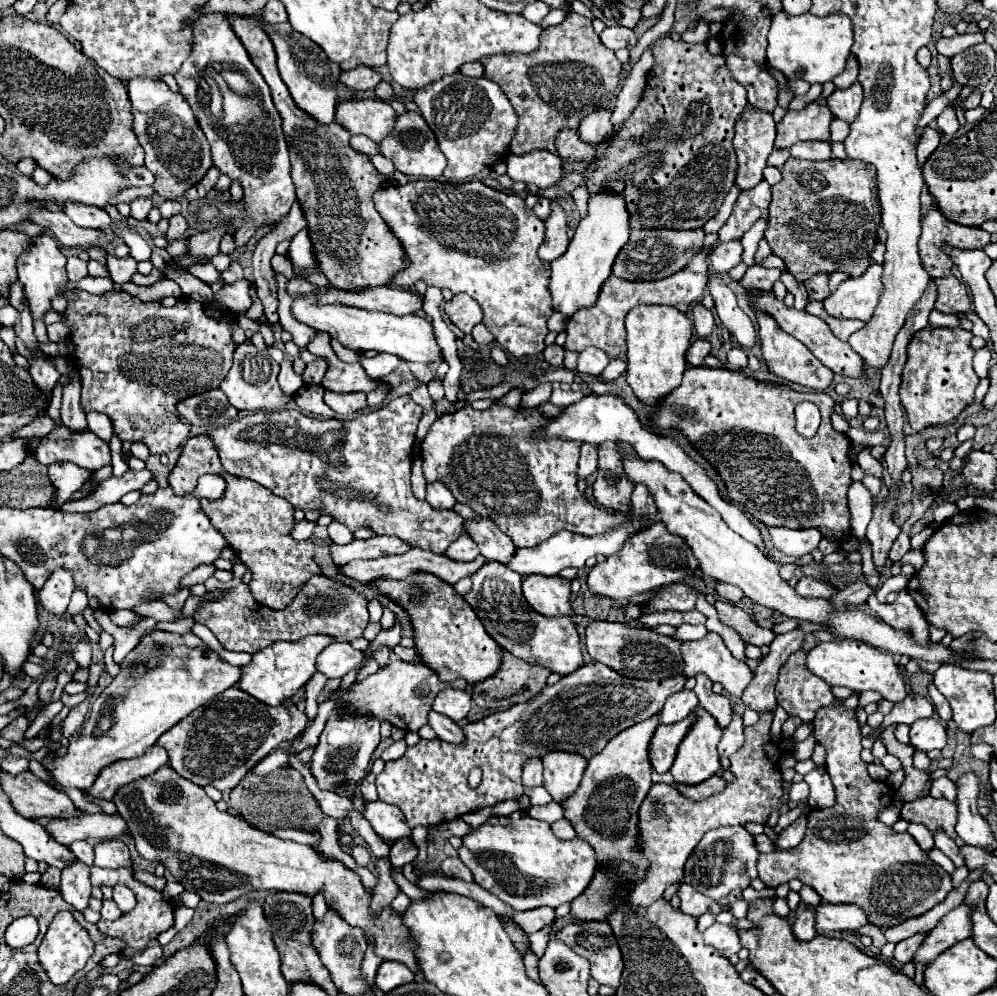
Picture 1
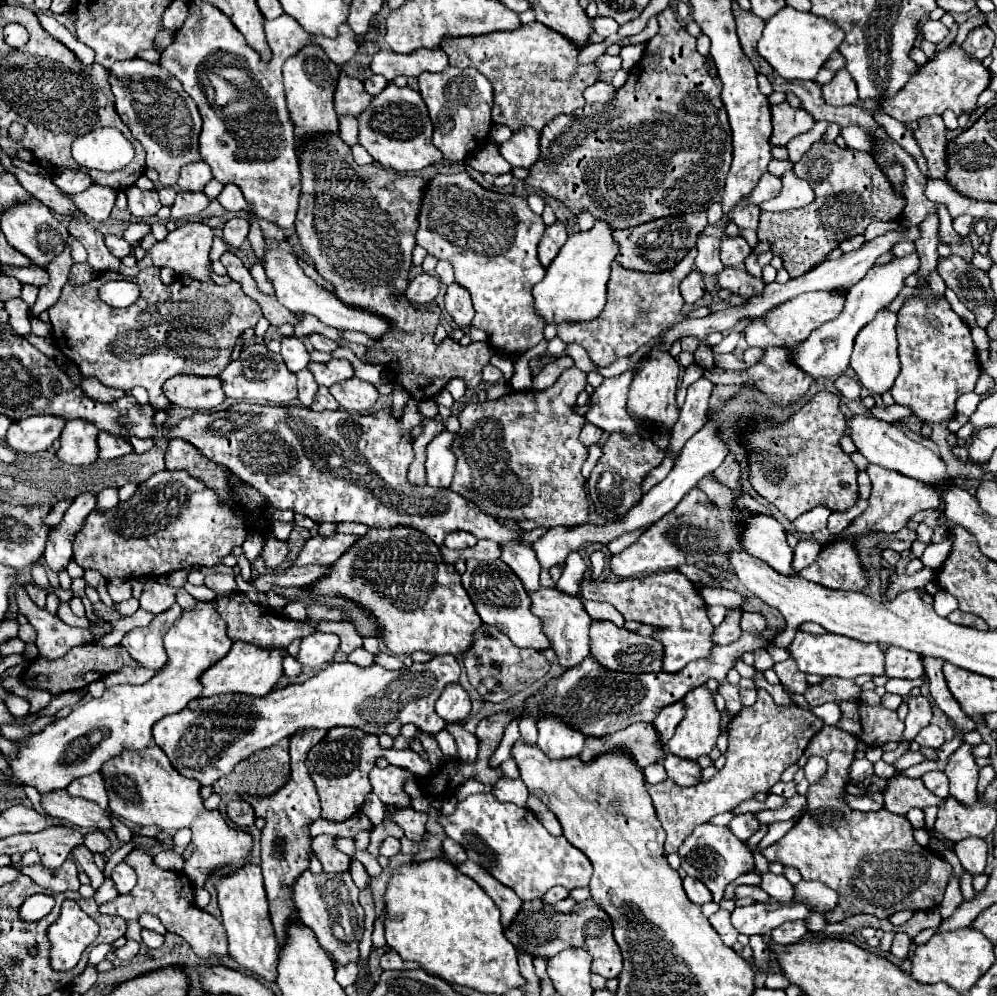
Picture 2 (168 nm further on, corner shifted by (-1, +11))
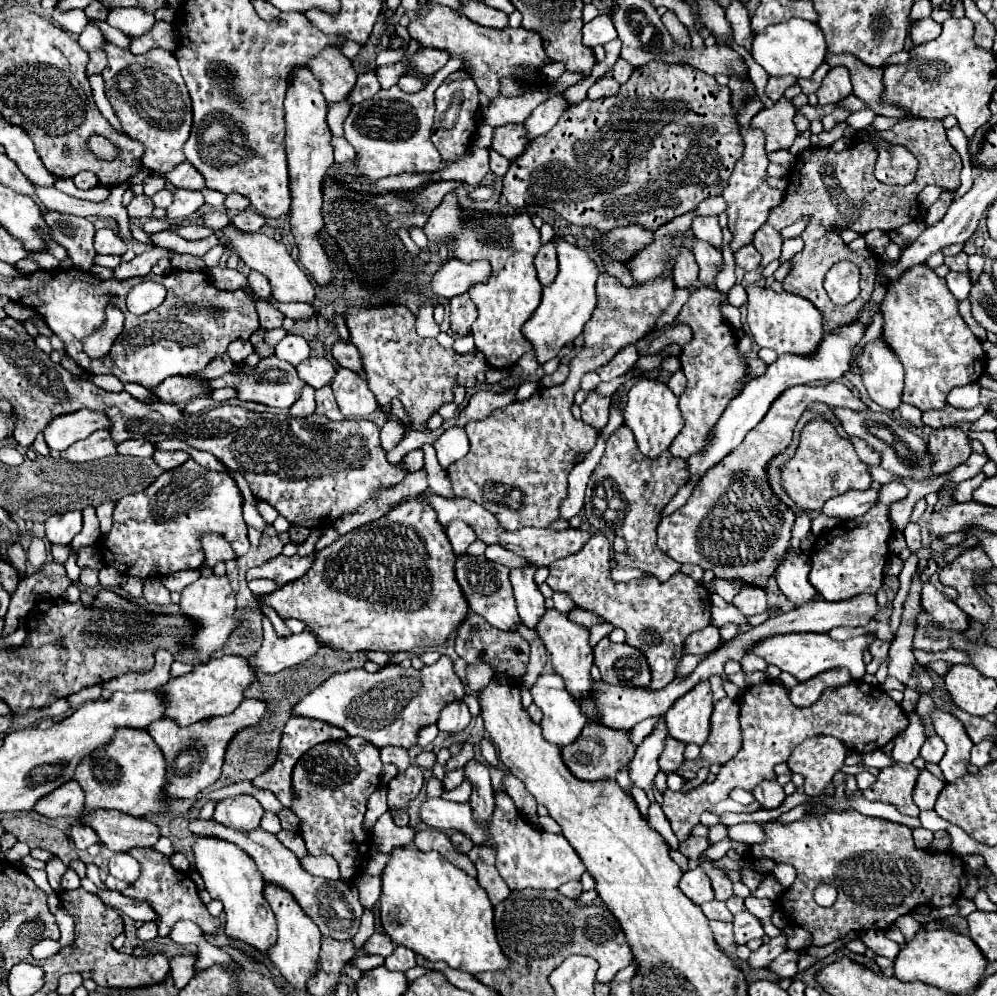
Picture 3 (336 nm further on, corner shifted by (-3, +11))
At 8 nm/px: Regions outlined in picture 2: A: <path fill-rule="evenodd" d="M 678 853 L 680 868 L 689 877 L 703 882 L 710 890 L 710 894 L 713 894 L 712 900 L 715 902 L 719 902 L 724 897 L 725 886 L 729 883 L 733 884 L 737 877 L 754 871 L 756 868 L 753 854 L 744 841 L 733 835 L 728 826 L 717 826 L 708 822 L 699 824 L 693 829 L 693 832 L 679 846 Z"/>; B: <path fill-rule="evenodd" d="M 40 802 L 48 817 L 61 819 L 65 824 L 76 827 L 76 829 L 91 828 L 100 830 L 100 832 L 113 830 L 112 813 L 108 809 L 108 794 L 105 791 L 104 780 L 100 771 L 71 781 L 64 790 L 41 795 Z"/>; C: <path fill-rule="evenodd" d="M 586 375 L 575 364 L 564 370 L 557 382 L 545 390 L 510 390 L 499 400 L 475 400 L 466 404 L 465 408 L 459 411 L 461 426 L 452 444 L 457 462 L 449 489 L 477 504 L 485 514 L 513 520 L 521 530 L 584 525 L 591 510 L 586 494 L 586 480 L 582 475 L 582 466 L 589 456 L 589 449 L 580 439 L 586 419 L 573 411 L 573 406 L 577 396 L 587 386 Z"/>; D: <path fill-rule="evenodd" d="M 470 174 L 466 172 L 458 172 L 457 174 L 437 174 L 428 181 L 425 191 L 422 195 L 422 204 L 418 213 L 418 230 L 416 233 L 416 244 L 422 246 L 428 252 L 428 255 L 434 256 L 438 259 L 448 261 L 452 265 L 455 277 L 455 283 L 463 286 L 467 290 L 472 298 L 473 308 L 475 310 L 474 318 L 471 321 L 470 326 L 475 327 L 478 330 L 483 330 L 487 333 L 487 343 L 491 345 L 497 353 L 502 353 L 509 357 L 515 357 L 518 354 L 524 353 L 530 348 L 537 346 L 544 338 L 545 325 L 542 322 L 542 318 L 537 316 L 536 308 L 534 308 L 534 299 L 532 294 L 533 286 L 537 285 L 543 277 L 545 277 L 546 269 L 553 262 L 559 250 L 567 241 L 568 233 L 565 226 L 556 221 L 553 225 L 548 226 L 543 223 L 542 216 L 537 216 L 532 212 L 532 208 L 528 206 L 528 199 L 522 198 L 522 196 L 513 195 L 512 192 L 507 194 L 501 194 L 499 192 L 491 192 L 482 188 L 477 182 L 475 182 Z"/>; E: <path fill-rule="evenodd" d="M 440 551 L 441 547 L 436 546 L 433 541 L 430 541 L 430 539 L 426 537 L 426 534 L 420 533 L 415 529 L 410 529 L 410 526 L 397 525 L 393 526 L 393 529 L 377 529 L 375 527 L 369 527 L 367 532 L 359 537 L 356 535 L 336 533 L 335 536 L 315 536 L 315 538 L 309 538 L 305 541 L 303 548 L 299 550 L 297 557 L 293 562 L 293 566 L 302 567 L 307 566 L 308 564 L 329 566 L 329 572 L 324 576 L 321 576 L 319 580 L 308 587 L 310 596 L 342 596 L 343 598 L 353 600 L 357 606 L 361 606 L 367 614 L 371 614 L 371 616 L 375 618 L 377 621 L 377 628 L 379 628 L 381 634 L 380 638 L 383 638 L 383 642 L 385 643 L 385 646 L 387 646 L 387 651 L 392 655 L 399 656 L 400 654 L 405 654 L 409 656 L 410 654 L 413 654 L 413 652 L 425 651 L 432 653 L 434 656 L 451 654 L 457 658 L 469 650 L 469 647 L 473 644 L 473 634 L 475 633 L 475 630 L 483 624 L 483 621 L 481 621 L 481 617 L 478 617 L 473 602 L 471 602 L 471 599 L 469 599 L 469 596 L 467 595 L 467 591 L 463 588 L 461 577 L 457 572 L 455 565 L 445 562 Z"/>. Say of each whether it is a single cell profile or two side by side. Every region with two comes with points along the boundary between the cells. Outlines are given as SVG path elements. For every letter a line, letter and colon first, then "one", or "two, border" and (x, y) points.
A: one
B: two, border (64, 790), (72, 796), (84, 797), (107, 808)
C: one
D: two, border (546, 228), (537, 244), (538, 261), (546, 268)
E: two, border (358, 537), (335, 561), (328, 565)

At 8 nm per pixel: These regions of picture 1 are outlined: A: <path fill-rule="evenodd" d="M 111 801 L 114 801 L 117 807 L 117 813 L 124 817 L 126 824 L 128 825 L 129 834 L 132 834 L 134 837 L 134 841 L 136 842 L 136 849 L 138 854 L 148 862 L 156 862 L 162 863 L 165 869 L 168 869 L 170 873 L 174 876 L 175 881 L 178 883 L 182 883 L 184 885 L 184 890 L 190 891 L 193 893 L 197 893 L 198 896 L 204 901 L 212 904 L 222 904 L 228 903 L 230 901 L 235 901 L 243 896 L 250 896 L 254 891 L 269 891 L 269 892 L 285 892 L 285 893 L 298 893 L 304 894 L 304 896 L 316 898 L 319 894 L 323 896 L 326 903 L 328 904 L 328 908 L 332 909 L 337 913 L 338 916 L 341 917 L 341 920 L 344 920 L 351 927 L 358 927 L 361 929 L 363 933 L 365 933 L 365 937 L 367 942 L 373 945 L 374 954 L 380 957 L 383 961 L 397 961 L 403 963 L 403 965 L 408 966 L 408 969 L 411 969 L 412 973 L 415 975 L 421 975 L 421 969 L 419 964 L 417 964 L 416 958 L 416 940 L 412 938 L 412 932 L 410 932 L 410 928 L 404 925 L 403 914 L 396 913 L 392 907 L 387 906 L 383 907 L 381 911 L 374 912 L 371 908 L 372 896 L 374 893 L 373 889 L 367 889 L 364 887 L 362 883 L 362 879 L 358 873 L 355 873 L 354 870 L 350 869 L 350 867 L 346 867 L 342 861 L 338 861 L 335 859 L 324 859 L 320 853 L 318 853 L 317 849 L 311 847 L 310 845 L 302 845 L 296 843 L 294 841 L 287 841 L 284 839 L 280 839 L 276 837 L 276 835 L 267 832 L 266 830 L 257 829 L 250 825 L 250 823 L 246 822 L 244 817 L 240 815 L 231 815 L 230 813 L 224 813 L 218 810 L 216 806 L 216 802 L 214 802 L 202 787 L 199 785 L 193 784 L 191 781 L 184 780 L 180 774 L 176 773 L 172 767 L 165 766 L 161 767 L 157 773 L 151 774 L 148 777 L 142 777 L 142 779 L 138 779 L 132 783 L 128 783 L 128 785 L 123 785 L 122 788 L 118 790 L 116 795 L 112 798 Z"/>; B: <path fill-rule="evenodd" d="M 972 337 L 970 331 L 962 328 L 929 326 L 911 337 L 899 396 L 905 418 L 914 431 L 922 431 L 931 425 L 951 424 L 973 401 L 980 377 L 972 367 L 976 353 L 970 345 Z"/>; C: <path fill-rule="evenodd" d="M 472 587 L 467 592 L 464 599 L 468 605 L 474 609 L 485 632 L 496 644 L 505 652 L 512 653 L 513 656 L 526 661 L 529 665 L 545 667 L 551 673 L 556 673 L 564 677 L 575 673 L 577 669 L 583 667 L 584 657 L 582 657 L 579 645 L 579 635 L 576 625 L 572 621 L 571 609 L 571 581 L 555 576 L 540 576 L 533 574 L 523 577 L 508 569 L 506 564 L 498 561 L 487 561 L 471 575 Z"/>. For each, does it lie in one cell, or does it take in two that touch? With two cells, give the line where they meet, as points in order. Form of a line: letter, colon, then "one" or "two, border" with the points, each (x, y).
A: one
B: one
C: two, border (523, 577), (520, 583), (523, 597), (534, 609), (545, 616), (570, 616)

